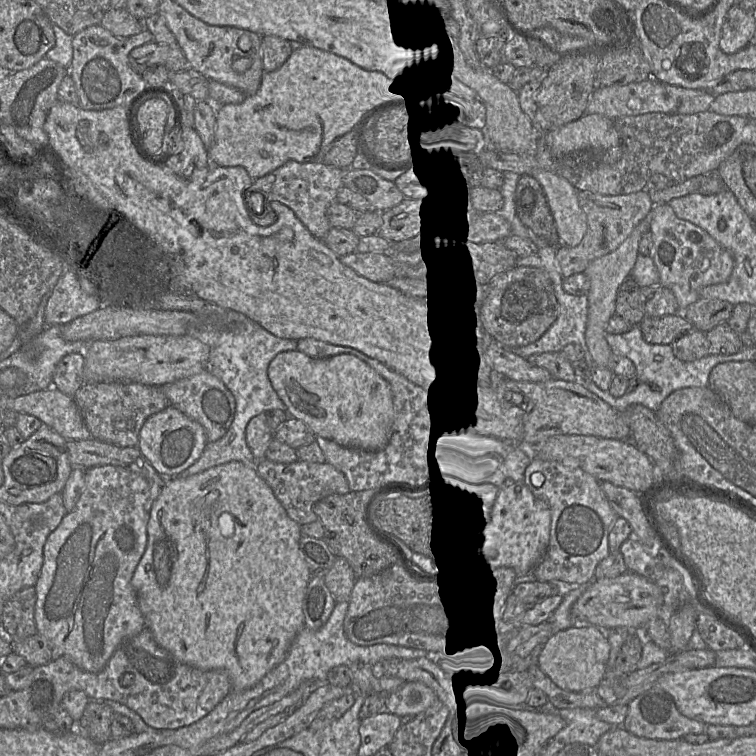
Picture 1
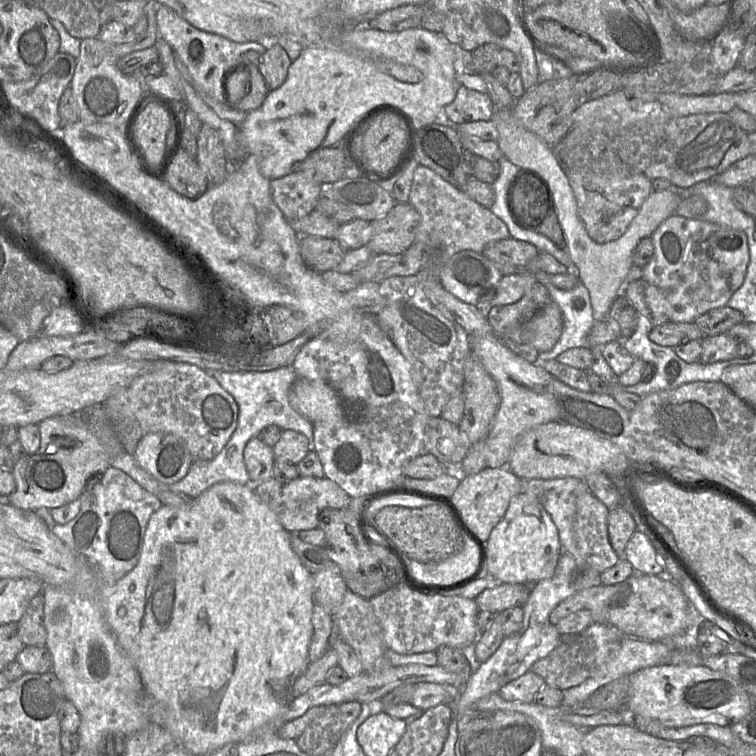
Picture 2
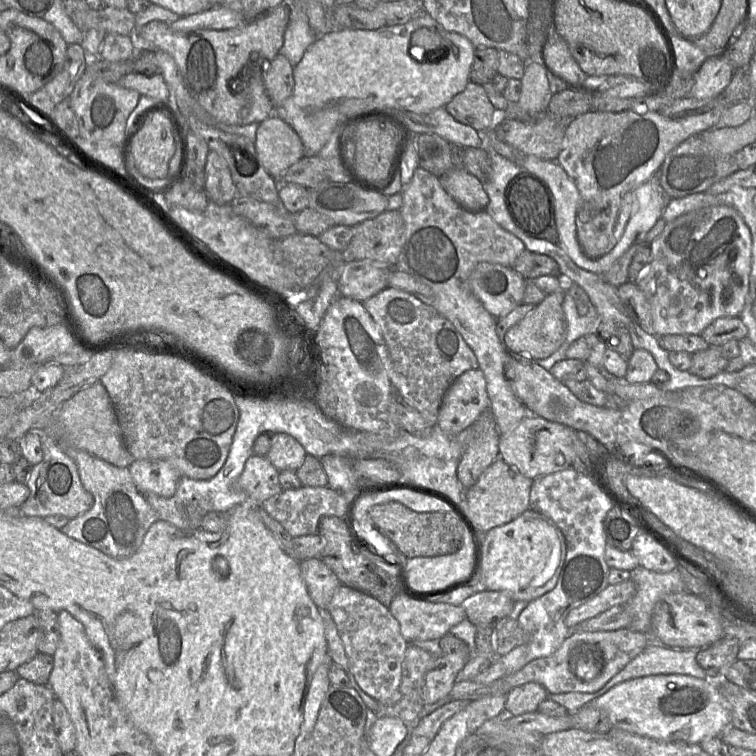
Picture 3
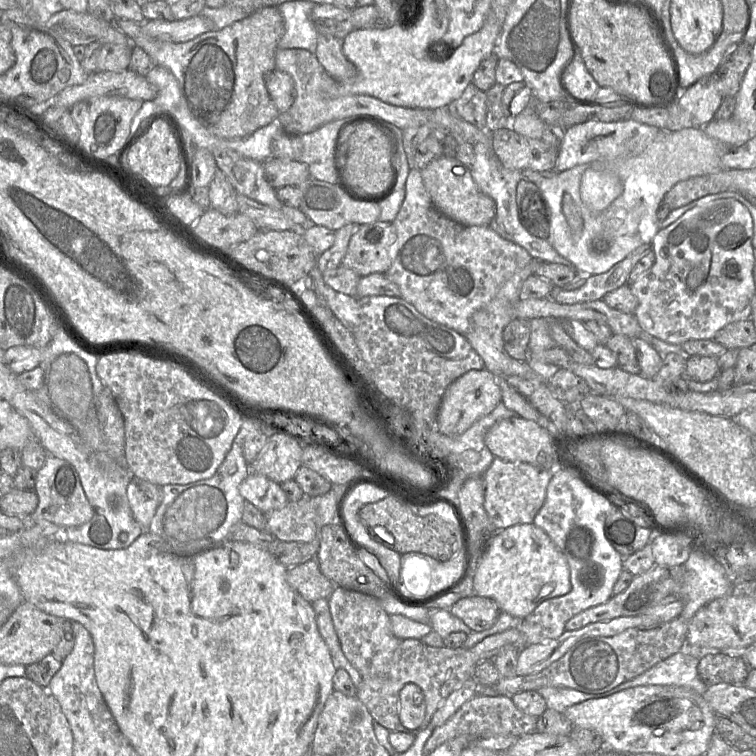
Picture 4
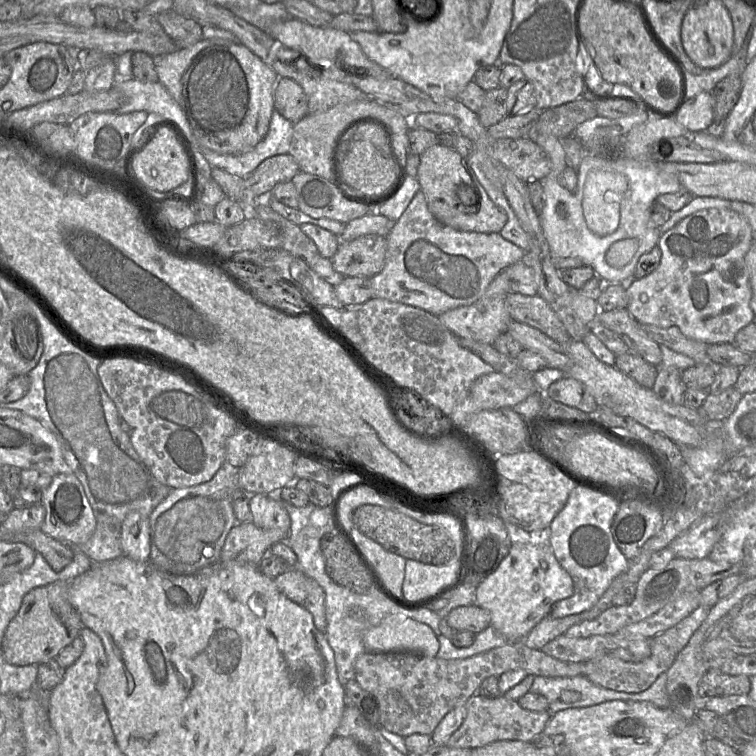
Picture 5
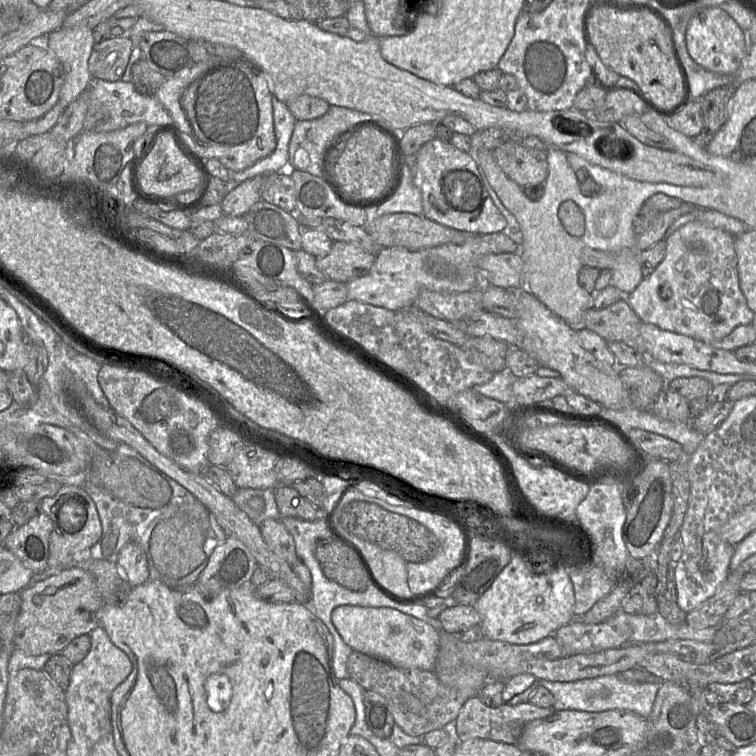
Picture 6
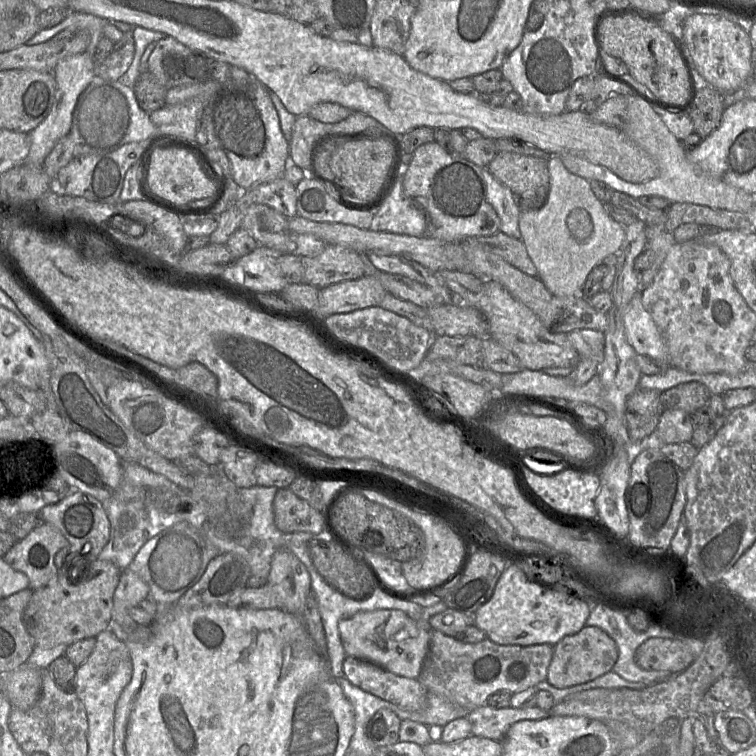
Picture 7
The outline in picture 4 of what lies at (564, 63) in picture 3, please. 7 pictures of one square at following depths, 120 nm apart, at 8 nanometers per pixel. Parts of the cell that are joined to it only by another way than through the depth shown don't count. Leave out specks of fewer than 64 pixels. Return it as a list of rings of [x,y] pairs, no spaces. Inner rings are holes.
[[[573,41],[572,43],[574,56],[562,72],[563,87],[571,98],[579,101],[592,101],[600,98],[601,96],[595,97],[600,89],[599,84],[588,72],[579,48]]]

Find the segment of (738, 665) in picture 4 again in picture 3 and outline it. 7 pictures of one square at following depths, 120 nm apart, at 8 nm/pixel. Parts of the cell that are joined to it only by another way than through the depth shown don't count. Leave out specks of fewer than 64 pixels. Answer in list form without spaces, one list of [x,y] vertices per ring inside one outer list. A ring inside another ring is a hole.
[[[725,635],[714,644],[700,648],[696,660],[704,669],[726,669],[738,660],[741,644],[738,638]]]

